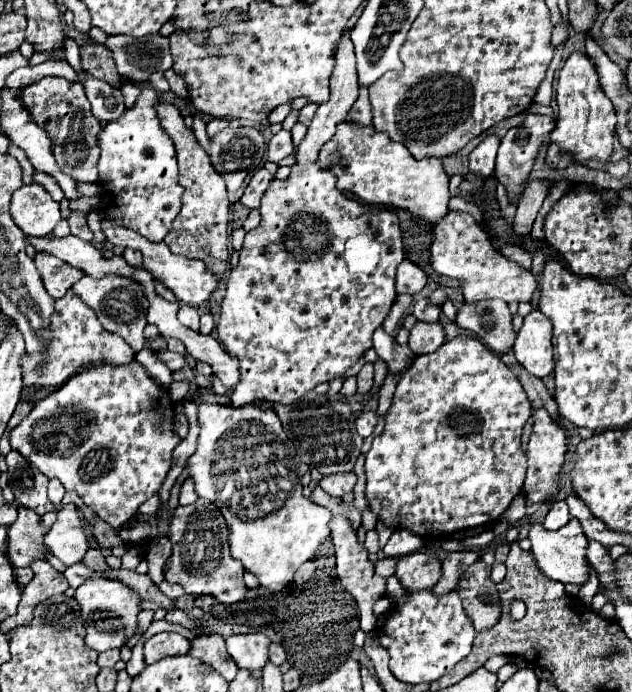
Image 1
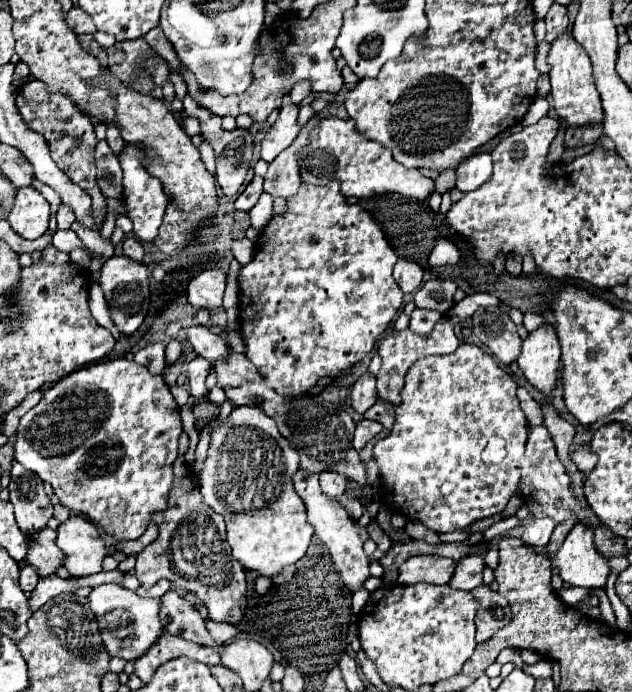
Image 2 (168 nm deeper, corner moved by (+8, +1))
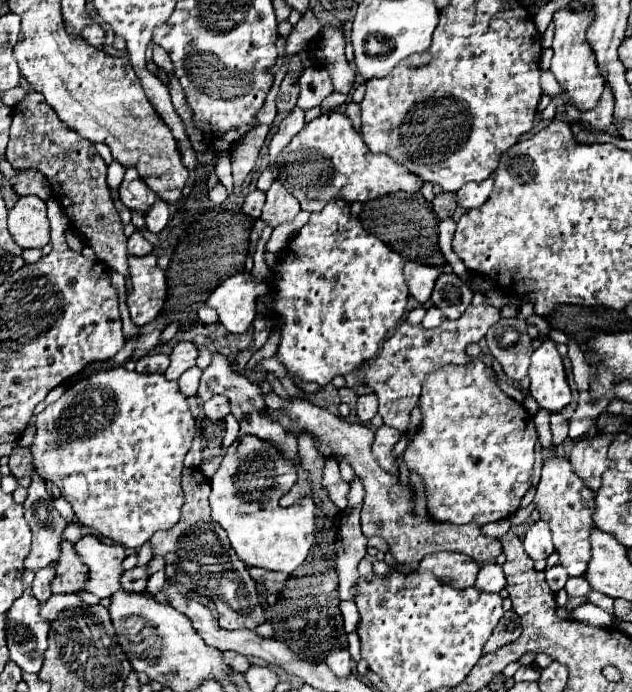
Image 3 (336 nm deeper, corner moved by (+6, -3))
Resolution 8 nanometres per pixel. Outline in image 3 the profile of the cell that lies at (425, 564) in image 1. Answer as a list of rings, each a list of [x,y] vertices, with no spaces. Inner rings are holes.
[[[436,552],[428,554],[418,564],[418,574],[432,572],[436,578],[446,580],[452,588],[468,588],[474,586],[474,578],[478,574],[478,564],[464,554],[454,552]]]

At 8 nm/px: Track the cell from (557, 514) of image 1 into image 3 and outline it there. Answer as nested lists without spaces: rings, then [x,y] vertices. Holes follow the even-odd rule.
[[[538,520],[534,522],[526,536],[524,536],[524,550],[530,558],[534,560],[542,560],[542,558],[548,558],[552,552],[554,552],[554,546],[552,546],[552,534],[550,534],[550,528],[546,522]]]

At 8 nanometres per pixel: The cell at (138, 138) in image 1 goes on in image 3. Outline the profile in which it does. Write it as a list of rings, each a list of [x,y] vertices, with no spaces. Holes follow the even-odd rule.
[[[156,198],[156,202],[154,202],[154,204],[146,210],[146,214],[144,214],[146,228],[148,228],[150,232],[154,232],[154,234],[162,232],[162,228],[168,224],[168,218],[170,218],[170,214],[168,214],[168,204],[166,204],[164,200],[160,200],[160,198]]]

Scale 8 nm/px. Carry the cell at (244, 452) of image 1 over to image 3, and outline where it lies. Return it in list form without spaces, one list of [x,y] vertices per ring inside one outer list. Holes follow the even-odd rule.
[[[244,434],[234,440],[234,444],[226,450],[220,468],[210,478],[212,494],[210,494],[210,510],[212,520],[216,520],[228,534],[232,548],[236,550],[238,558],[248,568],[266,568],[278,570],[284,574],[292,574],[308,556],[310,546],[314,544],[314,528],[316,528],[316,504],[310,498],[300,498],[292,506],[282,508],[278,500],[296,486],[298,474],[296,464],[286,460],[284,454],[268,440]]]

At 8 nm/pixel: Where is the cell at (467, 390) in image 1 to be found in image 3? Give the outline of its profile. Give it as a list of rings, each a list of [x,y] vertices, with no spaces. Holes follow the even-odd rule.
[[[470,358],[470,362],[462,366],[440,366],[424,378],[418,408],[422,414],[422,422],[416,436],[404,450],[402,462],[406,464],[408,472],[414,472],[422,478],[430,516],[436,522],[474,522],[478,526],[484,526],[488,522],[496,522],[514,514],[520,506],[522,496],[530,488],[534,446],[538,442],[538,436],[532,414],[500,390],[496,372],[488,368],[480,358]]]

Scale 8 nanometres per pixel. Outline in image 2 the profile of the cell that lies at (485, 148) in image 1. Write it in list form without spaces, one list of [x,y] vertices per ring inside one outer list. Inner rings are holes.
[[[488,152],[474,154],[456,168],[456,188],[460,192],[478,190],[492,176],[492,158]]]

